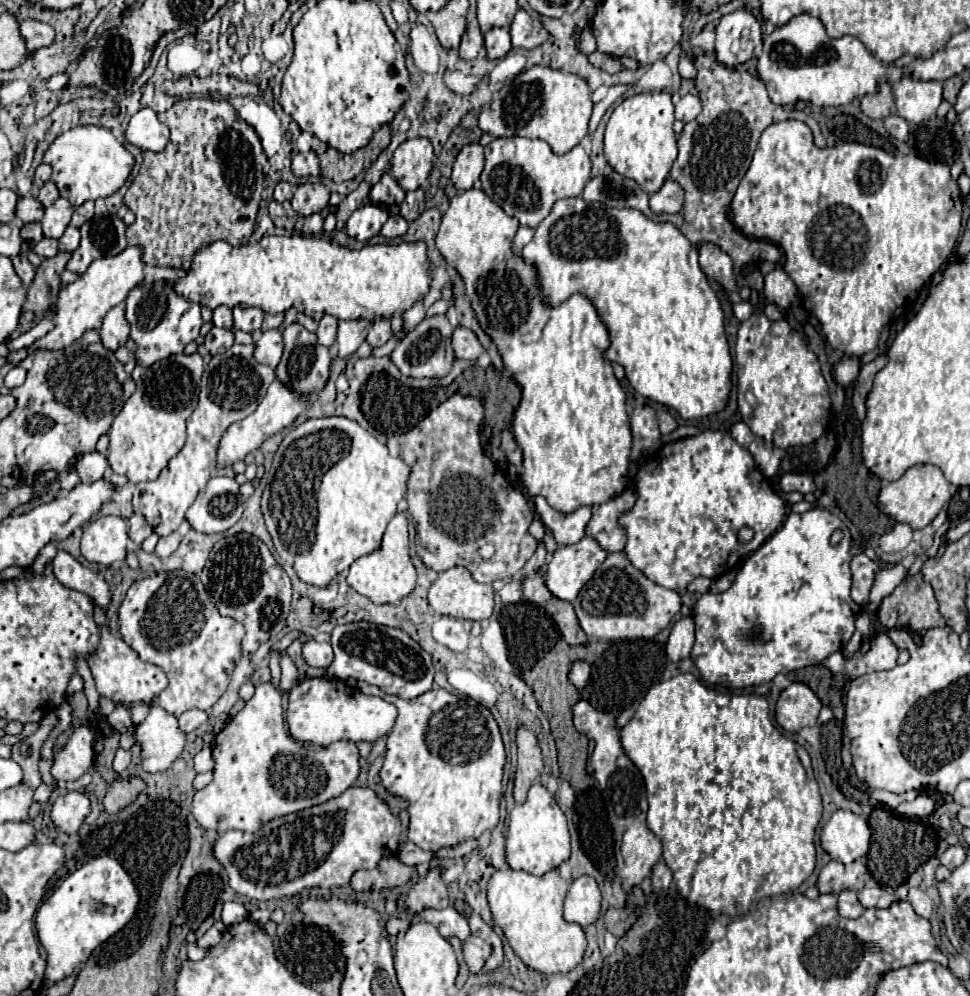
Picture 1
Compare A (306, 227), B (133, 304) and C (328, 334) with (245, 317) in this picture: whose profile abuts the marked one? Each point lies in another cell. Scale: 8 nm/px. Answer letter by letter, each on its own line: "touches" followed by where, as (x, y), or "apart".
A: apart
B: apart
C: apart

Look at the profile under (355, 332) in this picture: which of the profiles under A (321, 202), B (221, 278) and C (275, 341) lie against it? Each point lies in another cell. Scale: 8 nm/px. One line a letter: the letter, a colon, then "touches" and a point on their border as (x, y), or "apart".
A: apart
B: touches (355, 319)
C: apart

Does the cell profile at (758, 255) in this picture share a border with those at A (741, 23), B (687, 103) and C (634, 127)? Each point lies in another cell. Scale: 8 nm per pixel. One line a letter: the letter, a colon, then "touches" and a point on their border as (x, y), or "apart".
A: touches (722, 63)
B: touches (699, 112)
C: touches (676, 153)

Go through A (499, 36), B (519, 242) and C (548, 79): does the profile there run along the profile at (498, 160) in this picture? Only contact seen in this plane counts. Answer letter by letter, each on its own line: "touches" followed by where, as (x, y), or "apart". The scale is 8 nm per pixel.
A: apart
B: touches (527, 226)
C: touches (541, 139)

